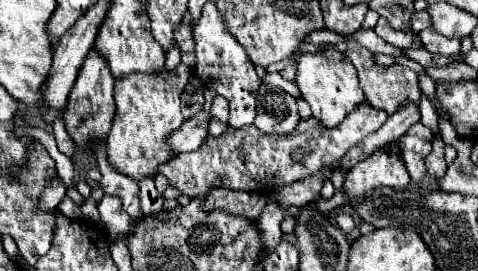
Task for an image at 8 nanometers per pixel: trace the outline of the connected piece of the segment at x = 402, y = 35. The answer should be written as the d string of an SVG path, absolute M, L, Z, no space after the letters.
M379 18L375 26L377 36L381 36L385 42L397 46L397 48L421 48L421 40L415 32L403 32L403 30L393 30L385 18Z

